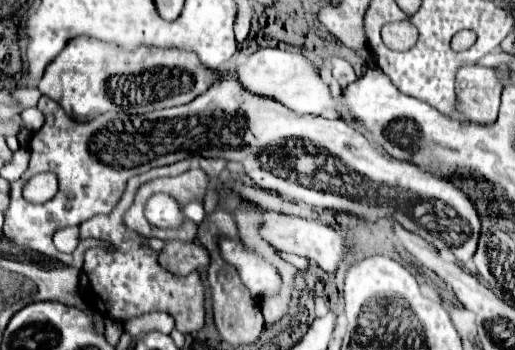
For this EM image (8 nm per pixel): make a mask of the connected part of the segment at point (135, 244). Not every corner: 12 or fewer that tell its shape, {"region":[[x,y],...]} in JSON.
{"region":[[146,174],[110,216],[78,226],[88,248],[78,292],[124,324],[168,312],[182,334],[206,320],[200,272],[176,276],[122,216]]}

